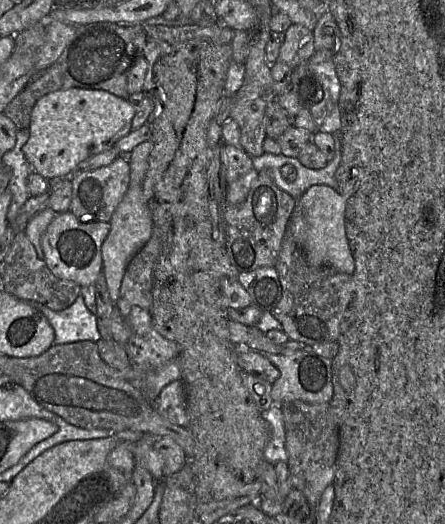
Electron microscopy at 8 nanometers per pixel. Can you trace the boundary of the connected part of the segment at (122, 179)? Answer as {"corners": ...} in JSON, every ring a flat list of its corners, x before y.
{"corners":[[121,156,107,166,82,172,71,180,72,199,68,211,82,222,109,222,116,207,123,199,129,183,129,164]]}

